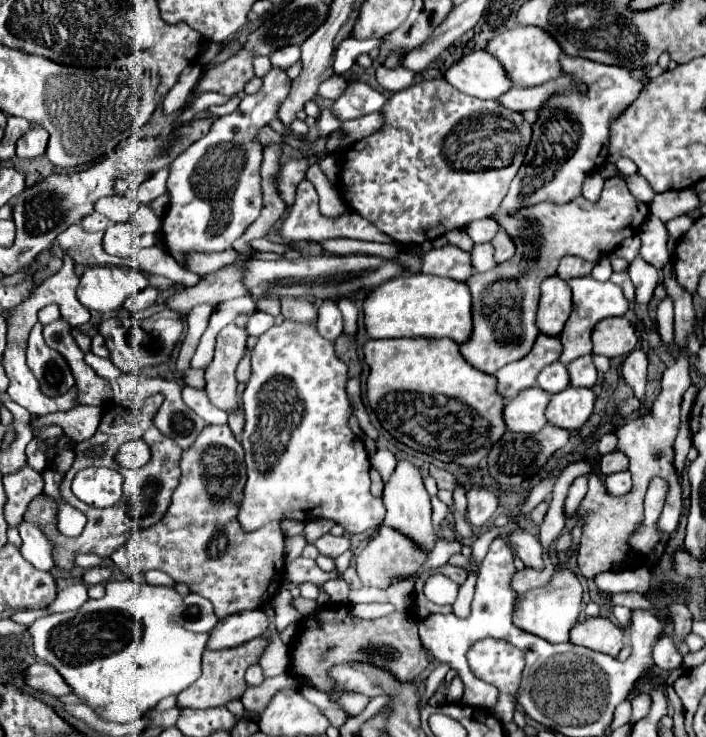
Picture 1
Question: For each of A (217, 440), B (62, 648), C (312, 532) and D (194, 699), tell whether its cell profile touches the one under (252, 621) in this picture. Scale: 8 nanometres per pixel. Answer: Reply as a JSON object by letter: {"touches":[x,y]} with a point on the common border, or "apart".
{"A":{"touches":[238,611]},"B":{"touches":[207,640]},"C":"apart","D":{"touches":[238,645]}}

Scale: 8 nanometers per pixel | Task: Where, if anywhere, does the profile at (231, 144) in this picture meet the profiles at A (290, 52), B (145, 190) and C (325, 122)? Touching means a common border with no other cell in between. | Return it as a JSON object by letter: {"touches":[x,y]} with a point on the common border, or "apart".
{"A":{"touches":[278,66]},"B":{"touches":[167,178]},"C":"apart"}

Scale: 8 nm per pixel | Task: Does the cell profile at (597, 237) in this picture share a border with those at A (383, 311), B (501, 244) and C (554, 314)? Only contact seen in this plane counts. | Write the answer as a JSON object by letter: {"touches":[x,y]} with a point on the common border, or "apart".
{"A":{"touches":[471,312]},"B":{"touches":[514,244]},"C":{"touches":[538,301]}}

